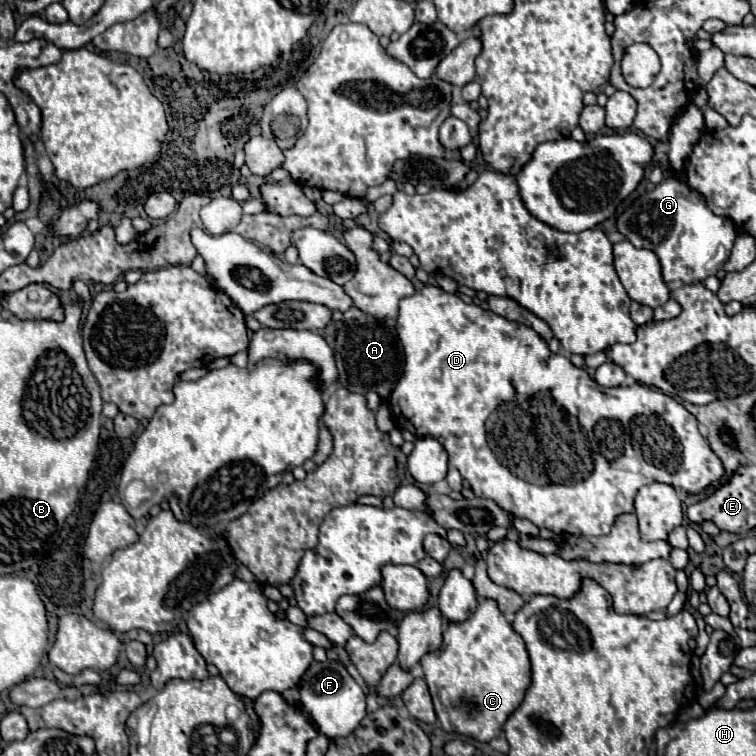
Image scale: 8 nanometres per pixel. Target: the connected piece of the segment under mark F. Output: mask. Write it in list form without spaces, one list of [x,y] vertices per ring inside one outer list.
[[[329,659],[323,663],[313,661],[307,673],[301,677],[299,689],[301,689],[303,711],[311,715],[317,731],[327,735],[329,739],[347,737],[365,717],[365,707],[367,707],[365,693],[361,685],[349,675],[349,671],[343,667],[341,661],[329,661]]]

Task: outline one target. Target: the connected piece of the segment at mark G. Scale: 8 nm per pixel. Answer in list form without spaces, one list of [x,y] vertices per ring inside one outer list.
[[[683,175],[663,179],[651,193],[641,195],[617,219],[617,229],[635,247],[653,249],[661,261],[663,279],[681,279],[685,284],[704,281],[723,268],[731,245],[735,243],[735,223],[729,217],[717,217],[705,205],[705,199],[687,189]]]

